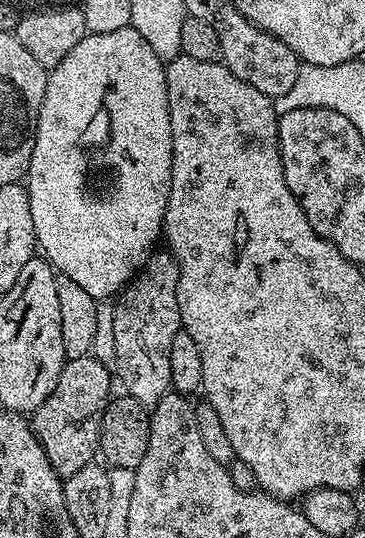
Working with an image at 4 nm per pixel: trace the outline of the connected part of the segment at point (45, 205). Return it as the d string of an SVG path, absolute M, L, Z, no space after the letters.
M128 26L124 29L116 29L113 33L100 33L99 35L88 33L82 38L80 45L76 45L76 49L72 49L72 53L68 53L68 57L60 61L60 65L49 68L44 89L44 101L40 105L36 141L32 149L28 186L32 201L34 237L41 254L52 264L58 275L76 281L76 285L83 287L93 299L106 301L117 296L122 288L146 266L147 259L150 258L156 247L154 242L157 239L159 242L162 235L162 222L172 189L172 125L168 113L168 89L166 88L164 61L156 57L156 53L152 53L148 41L144 41L144 37L140 37L140 33L136 33L134 27Z

